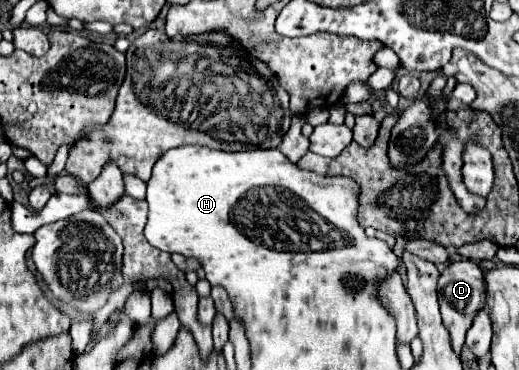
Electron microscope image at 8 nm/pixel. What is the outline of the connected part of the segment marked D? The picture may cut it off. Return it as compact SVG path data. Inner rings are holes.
M471 260L451 262L445 272L439 278L439 304L441 304L441 316L443 324L451 334L451 342L457 342L455 354L461 354L463 342L465 342L465 330L471 326L475 314L485 308L487 304L487 284L485 284L485 270L479 268ZM455 318L455 320L453 320Z

